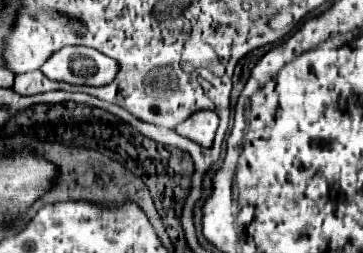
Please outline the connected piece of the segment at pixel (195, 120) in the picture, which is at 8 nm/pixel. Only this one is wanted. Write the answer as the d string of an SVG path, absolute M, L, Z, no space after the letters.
M198 111L190 119L180 123L176 127L176 133L210 149L216 129L218 129L218 115L214 115L212 111Z

